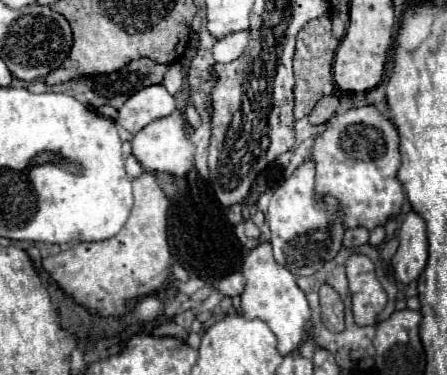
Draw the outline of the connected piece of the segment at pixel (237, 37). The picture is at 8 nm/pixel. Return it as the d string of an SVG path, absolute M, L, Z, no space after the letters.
M239 31L239 33L231 33L227 37L221 37L213 45L213 59L217 63L235 61L245 51L247 43L249 43L249 33L247 31Z

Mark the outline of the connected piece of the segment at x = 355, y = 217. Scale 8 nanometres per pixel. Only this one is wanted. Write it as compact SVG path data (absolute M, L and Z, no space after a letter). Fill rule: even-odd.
M365 105L331 117L327 131L315 139L311 153L317 163L315 189L341 201L345 227L367 227L369 231L383 225L389 215L397 215L403 205L403 185L397 179L401 165L399 135L395 127L379 113L377 107Z

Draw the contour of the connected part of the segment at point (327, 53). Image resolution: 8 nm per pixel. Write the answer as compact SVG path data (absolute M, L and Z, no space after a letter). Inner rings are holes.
M321 15L313 21L309 21L296 38L295 54L293 58L293 68L295 77L295 119L301 119L311 113L315 103L325 97L335 93L333 85L333 73L331 73L331 61L335 55L339 41L331 35L331 19L329 15Z

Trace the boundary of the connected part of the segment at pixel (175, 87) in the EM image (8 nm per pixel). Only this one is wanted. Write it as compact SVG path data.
M175 63L175 65L171 65L171 67L167 69L165 79L163 79L163 85L165 85L165 89L167 89L171 95L175 95L177 91L181 91L181 87L183 87L183 69L179 67L179 63Z

